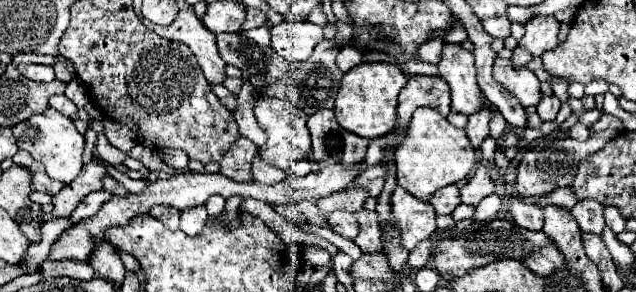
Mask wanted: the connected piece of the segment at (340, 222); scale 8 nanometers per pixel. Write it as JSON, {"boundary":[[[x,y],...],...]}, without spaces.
{"boundary":[[[335,210],[335,212],[331,212],[331,214],[327,216],[327,222],[329,222],[329,226],[331,226],[337,234],[341,234],[343,238],[349,238],[349,240],[353,240],[353,238],[357,236],[357,232],[359,232],[359,226],[357,226],[355,216],[353,216],[351,212],[345,212],[345,210]]]}

